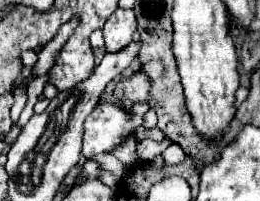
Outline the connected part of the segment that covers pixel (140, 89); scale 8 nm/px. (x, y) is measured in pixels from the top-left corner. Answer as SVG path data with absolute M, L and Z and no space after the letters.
M135 73L129 79L121 81L115 89L115 97L121 99L121 105L131 113L131 105L133 103L145 103L145 97L149 93L149 77L145 77L143 73Z

